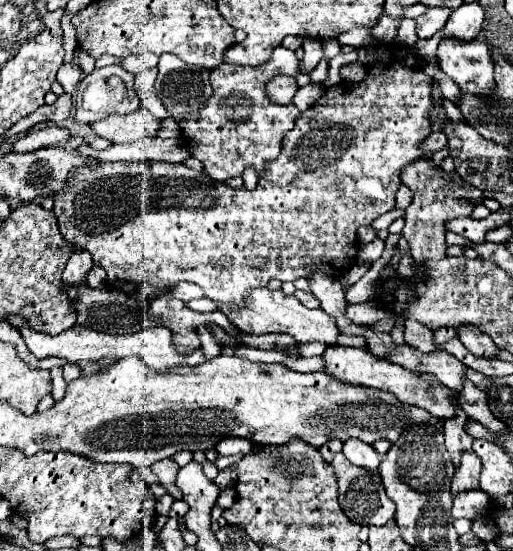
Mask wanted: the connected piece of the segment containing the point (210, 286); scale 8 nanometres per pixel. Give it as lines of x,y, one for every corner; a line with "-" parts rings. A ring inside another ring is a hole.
391,52
391,58
383,56
379,60
379,64
369,66
363,82
359,82
359,84
345,82
339,86
325,88
323,96
309,110
299,114
295,128
291,132
287,132
283,142
281,142
281,154
265,166
265,172
259,178
257,188
251,192
247,192
245,188
229,188
225,182
217,182
217,180
209,178
205,172
191,170
185,164
157,162
157,170
153,168
155,162
95,162
95,164
81,166
81,168
71,172
69,180
65,182
65,188
59,194
55,194
53,212
59,220
59,230
63,232
63,236
71,244
77,244
77,246
83,246
85,250
89,250
93,262
107,272
108,285
121,288
129,296
135,296
143,302
151,302
155,298
157,288
159,288
159,294
165,294
177,282
199,284
205,290
205,296
211,300
241,302
243,294
247,290
257,288
257,286
267,286
267,282
271,278
279,278
279,280
287,282
287,280
297,280
297,278
311,278
315,272
325,272
331,278
339,278
339,274
345,276
347,274
345,270
349,270
357,262
357,252
359,252
357,228
363,224
371,224
377,216
395,208
395,194
401,186
399,172
405,164
415,162
421,156
419,144
421,144
421,140
425,140
431,134
431,116
435,112
433,96
431,96
431,88
433,88
431,82
433,80
423,72
423,68
419,68
415,64
411,54

